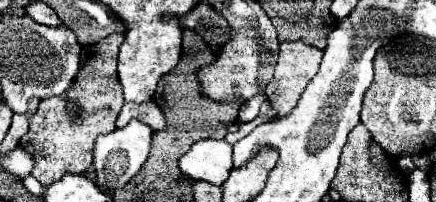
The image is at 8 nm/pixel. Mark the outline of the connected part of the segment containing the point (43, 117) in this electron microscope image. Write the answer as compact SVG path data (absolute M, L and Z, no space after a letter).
M109 35L95 45L81 49L81 67L71 87L59 95L39 103L31 115L29 131L21 139L21 147L35 157L31 175L41 183L59 181L67 173L85 173L93 163L95 139L115 129L115 119L123 107L123 91L117 79L117 51L123 37Z

